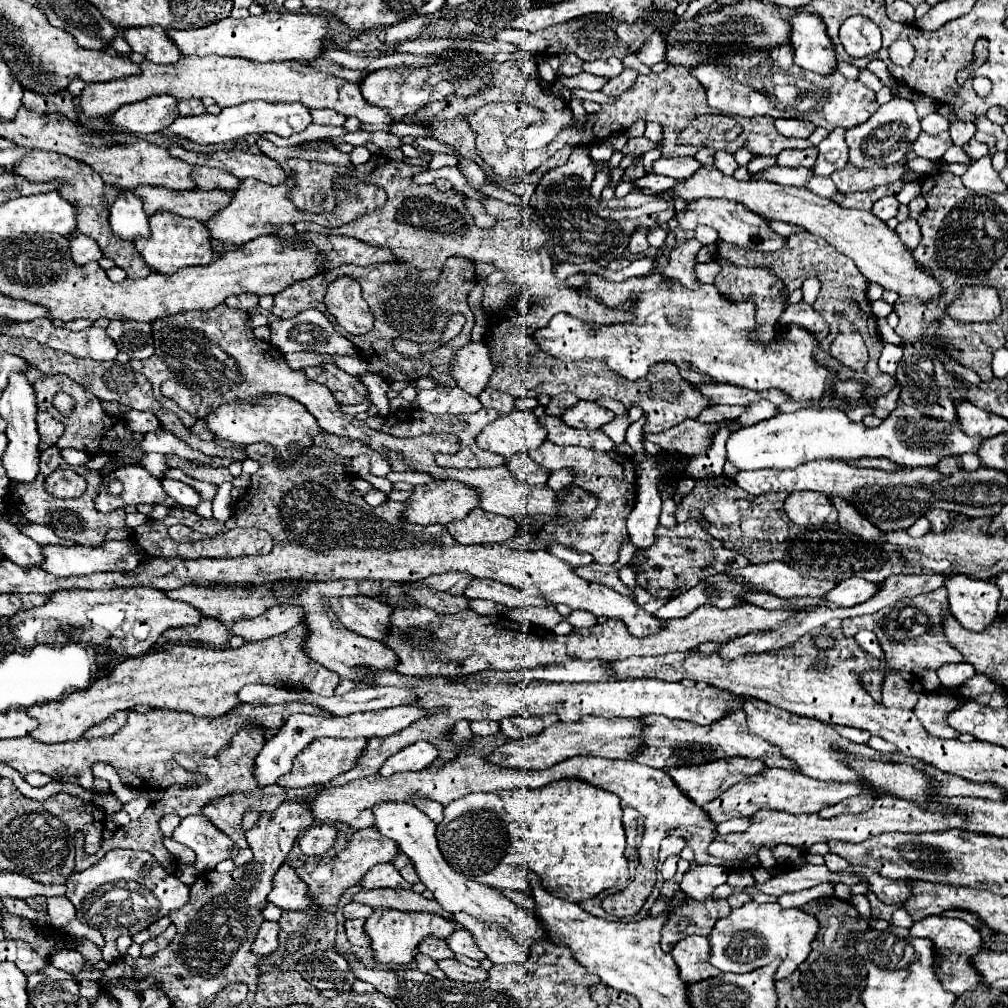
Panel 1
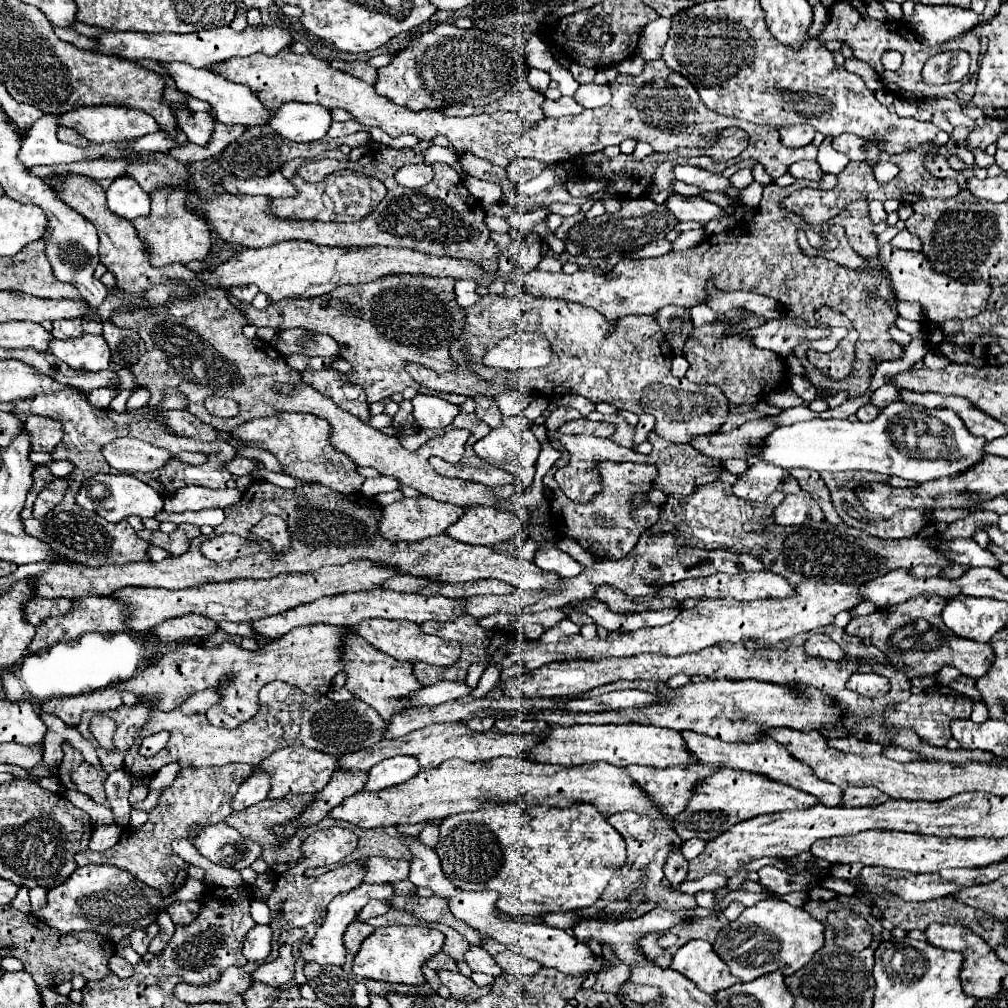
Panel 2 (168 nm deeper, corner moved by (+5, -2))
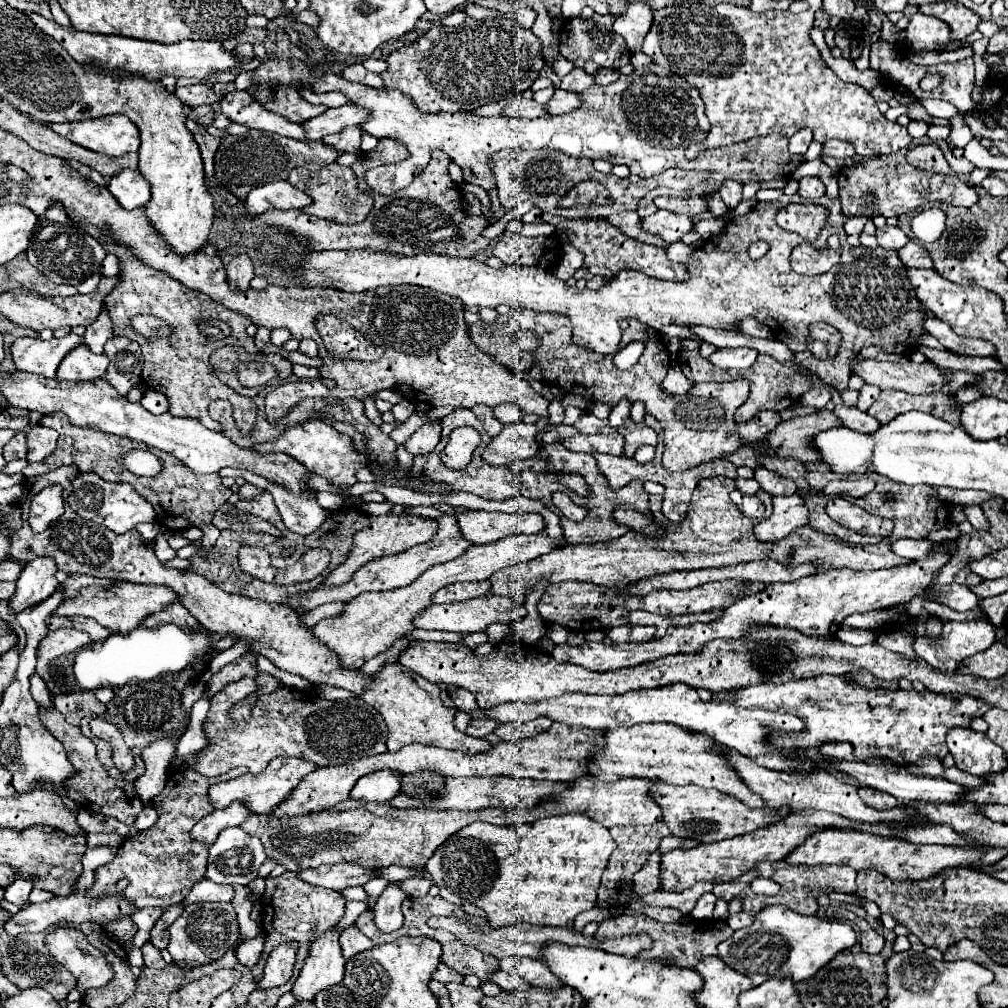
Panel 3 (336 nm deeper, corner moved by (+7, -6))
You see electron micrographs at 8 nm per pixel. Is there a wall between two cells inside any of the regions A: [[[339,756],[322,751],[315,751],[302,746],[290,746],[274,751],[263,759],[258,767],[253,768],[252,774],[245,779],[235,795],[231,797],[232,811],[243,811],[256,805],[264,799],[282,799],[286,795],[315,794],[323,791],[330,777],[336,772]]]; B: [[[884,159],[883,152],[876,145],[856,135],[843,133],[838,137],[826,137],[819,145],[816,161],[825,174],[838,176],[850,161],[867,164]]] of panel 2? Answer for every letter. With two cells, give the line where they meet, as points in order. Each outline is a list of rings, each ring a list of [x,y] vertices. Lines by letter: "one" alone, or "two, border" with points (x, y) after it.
A: two, border (253, 771), (263, 771), (269, 779), (266, 798)
B: two, border (832, 138), (831, 145), (850, 160)

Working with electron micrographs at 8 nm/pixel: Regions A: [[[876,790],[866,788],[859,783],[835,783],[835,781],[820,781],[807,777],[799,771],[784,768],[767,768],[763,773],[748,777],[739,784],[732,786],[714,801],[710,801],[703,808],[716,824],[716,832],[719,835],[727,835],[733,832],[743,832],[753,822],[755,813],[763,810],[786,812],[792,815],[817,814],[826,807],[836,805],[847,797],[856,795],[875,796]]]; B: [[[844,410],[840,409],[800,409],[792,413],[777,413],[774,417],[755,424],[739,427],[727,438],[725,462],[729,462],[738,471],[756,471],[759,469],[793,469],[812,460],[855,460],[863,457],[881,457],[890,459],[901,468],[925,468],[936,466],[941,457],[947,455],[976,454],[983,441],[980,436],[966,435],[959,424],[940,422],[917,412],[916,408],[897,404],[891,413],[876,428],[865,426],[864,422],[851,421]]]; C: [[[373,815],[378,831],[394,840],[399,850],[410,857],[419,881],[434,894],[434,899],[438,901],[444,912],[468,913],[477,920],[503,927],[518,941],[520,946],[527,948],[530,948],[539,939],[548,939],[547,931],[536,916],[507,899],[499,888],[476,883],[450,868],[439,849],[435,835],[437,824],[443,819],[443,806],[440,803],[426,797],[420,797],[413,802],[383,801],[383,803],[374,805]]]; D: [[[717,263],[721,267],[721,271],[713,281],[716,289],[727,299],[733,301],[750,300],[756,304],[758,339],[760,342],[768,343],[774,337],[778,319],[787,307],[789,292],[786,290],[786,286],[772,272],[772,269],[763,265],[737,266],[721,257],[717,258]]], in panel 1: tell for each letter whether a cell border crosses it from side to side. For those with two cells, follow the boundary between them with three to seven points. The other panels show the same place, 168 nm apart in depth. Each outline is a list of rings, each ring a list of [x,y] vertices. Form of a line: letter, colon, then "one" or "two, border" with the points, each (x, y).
A: two, border (752, 816), (735, 816), (717, 824)
B: one
C: two, border (412, 804), (420, 808), (436, 824)
D: one

